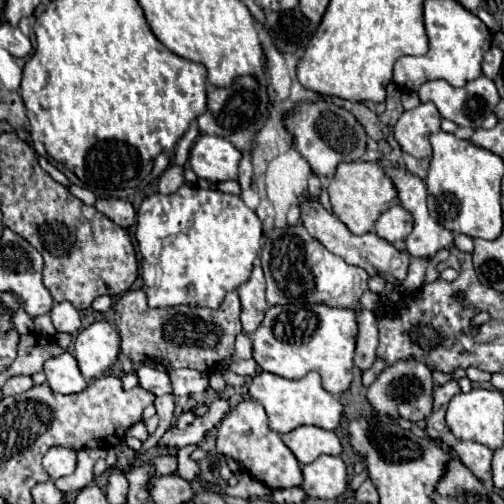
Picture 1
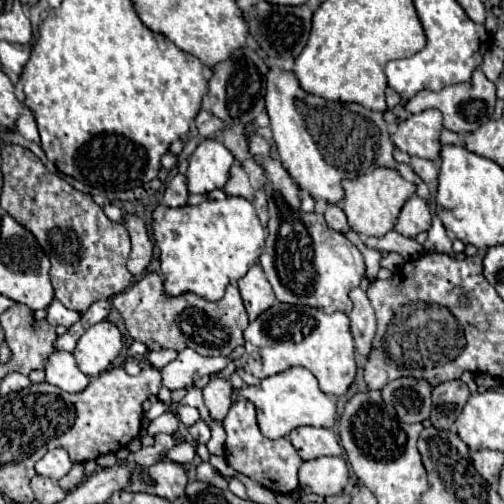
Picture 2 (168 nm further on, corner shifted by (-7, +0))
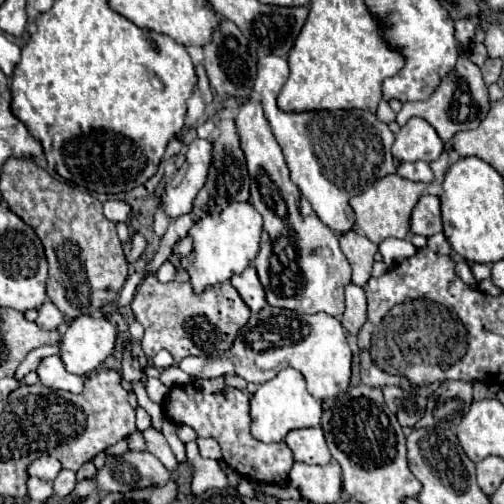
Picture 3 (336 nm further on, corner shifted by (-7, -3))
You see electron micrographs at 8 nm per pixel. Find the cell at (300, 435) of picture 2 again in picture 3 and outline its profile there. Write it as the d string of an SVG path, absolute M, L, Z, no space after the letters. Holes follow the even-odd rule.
M321 428L291 430L285 442L293 450L297 462L305 462L305 464L329 464L331 462L331 452L327 450L327 442L325 442Z

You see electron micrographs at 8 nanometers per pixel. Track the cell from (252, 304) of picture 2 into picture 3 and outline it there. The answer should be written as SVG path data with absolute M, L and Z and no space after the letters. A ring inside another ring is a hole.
M249 266L243 274L233 276L231 284L239 292L243 302L249 306L251 314L257 314L263 306L267 306L267 300L265 300L265 294L263 294L263 286L261 286L259 276L255 274L253 266Z

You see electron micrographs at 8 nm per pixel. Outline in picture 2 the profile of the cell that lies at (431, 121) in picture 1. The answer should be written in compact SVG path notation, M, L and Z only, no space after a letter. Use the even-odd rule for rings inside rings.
M423 111L419 115L409 115L403 123L399 123L393 143L397 149L423 157L423 159L437 159L439 157L439 135L443 131L443 119L439 111Z

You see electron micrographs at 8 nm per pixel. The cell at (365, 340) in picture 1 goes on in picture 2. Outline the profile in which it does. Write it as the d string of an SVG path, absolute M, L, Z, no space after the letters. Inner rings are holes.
M361 287L351 289L349 297L353 301L353 311L349 313L349 321L351 321L351 335L355 341L355 349L367 357L371 351L371 339L375 337L377 319L367 299L367 293Z

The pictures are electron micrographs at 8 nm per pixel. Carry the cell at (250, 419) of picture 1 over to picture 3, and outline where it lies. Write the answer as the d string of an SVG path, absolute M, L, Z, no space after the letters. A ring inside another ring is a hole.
M193 384L187 386L175 386L167 394L163 402L165 414L175 424L187 424L191 426L197 436L203 438L215 438L221 446L223 460L227 466L237 472L239 476L257 482L257 484L287 484L291 466L295 462L291 448L285 442L279 444L263 444L257 438L251 436L251 416L249 416L249 396L237 388L225 390L225 394L205 394Z

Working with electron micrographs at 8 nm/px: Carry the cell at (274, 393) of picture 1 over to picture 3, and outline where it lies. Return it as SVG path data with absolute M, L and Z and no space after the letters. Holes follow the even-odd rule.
M295 368L281 370L275 378L267 380L259 386L259 390L251 396L251 434L265 442L281 442L287 432L297 428L319 428L321 426L321 414L323 406L317 398L309 394L305 388L305 378Z

